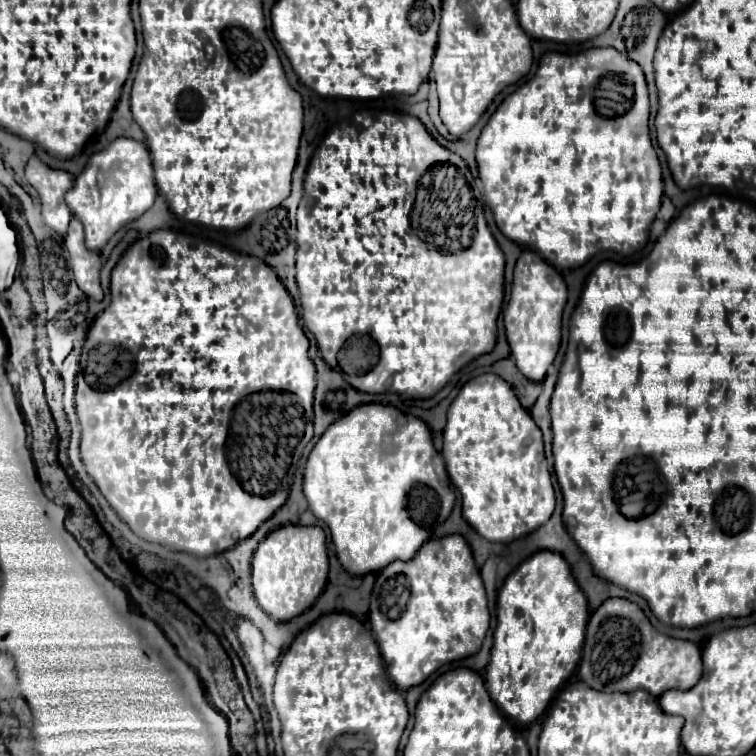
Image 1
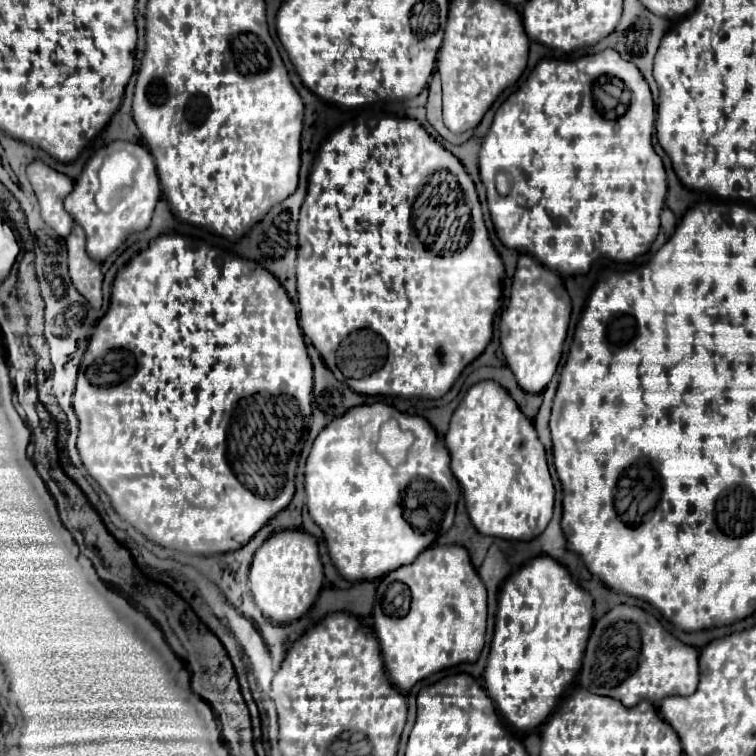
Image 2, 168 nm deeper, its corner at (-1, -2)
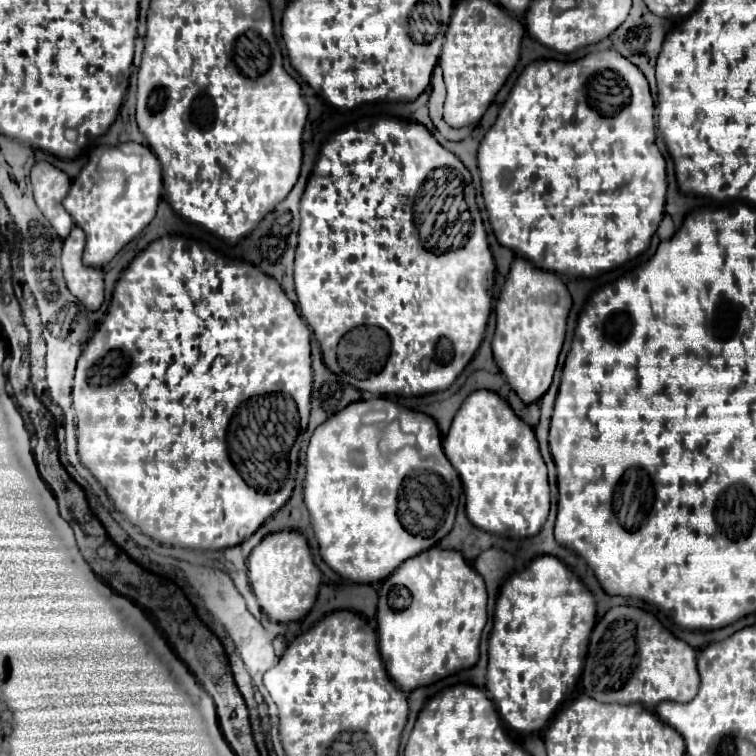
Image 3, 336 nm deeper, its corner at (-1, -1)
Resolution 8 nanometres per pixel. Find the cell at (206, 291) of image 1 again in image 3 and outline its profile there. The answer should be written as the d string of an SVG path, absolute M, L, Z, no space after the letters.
M163 236L151 242L125 268L125 272L115 284L113 300L109 304L105 320L101 322L101 326L97 328L97 332L93 334L93 338L89 340L87 348L83 350L77 362L77 372L73 382L73 408L77 414L77 440L79 440L81 464L87 466L89 472L101 482L115 510L121 512L143 534L151 538L155 536L153 540L169 546L191 548L191 550L221 550L221 548L237 546L245 538L249 538L271 514L275 514L289 500L293 492L293 478L289 476L291 474L295 476L297 458L291 452L295 448L297 436L301 434L301 428L305 428L309 420L309 410L311 410L309 402L311 402L313 383L311 362L309 326L297 314L297 308L285 296L285 292L281 290L275 278L269 278L267 274L257 270L257 266L247 262L237 262L237 260L223 262L221 256L217 256L209 248L203 248L197 242L183 240L179 236Z

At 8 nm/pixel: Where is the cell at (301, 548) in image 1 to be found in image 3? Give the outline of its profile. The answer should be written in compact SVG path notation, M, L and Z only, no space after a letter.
M283 530L283 532L273 532L265 536L259 542L259 546L255 546L253 552L249 554L247 568L249 568L251 588L263 612L271 620L275 622L301 620L315 604L319 584L321 584L321 572L313 564L309 544L303 534L295 530Z

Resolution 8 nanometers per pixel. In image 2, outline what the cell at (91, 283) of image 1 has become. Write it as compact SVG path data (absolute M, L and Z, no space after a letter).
M75 223L67 237L69 253L69 275L77 291L91 303L93 309L101 309L101 265L93 261L85 251L85 231Z

